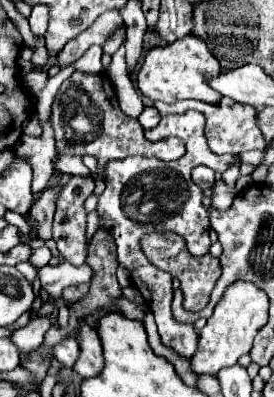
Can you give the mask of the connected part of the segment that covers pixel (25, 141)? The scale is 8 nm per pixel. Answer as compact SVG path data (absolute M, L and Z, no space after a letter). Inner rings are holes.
M52 124L48 128L42 128L42 138L30 138L22 136L22 140L16 146L18 156L26 156L34 168L32 178L32 194L42 192L48 184L48 180L54 174L54 158L56 158L56 142L54 142L54 130Z

